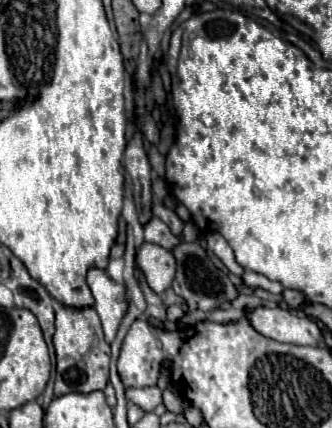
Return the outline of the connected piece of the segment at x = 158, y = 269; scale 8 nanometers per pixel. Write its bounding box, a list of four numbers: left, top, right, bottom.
[137,242,175,294]

